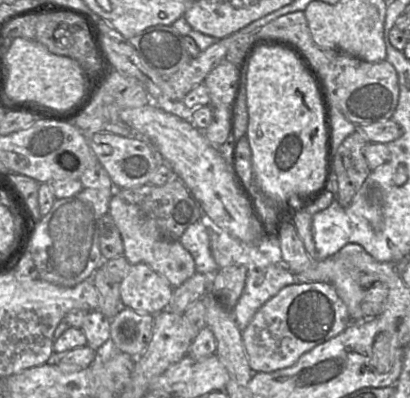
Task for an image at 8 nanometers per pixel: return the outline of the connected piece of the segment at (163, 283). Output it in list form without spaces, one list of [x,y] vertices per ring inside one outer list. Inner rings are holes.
[[[146,263],[130,264],[119,284],[126,308],[155,315],[171,303],[174,288]]]

